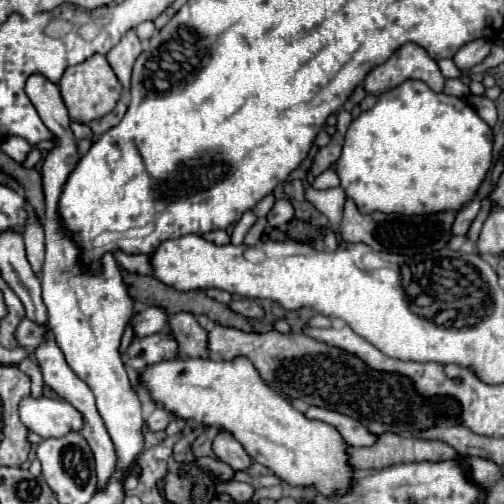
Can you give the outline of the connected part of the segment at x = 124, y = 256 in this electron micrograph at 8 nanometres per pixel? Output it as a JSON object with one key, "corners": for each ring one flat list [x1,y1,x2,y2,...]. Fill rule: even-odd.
{"corners":[[117,250,115,252,115,258,117,258,117,264,129,272,135,272,135,274,151,274,151,264,149,264,149,258,145,254,127,254,127,252,121,252]]}

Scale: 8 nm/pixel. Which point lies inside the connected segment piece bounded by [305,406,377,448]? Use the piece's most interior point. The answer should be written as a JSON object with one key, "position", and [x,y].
{"position":[355,434]}

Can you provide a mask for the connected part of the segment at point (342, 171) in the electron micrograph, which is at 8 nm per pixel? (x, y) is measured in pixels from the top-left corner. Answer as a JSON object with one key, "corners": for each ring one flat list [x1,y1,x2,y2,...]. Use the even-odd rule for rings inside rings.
{"corners":[[407,80,383,94,371,110,359,114,359,118,351,122,341,158,337,162,337,174,341,188,363,214,383,212,427,216,465,208,477,194,491,166,493,130,489,124,483,122,465,100,447,94,435,94,427,84,419,80]]}

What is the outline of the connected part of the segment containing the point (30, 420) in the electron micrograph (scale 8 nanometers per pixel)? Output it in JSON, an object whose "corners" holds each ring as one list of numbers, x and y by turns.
{"corners":[[23,398,19,404,21,422,37,432,41,438,61,438,69,432,81,432,85,420,79,410,75,410,65,400,53,398]]}

